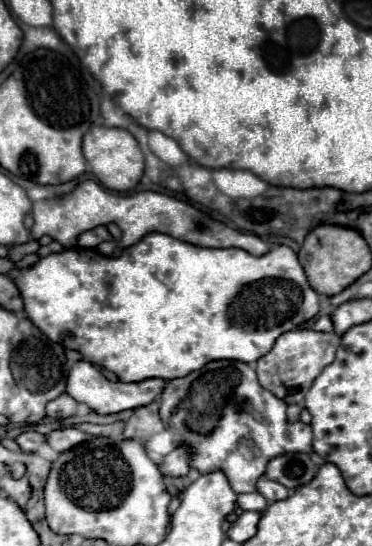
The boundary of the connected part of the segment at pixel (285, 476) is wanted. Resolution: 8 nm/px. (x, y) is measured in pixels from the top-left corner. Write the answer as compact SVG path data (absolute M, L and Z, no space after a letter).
M284 453L268 461L266 477L282 483L288 489L298 489L310 483L318 467L312 463L308 453Z

